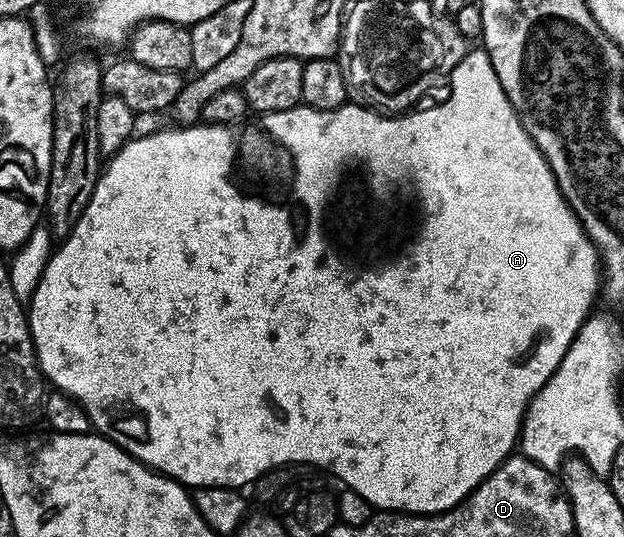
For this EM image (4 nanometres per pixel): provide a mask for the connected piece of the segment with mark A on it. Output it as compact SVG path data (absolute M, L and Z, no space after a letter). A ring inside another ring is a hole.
M477 49L470 55L462 54L457 60L457 67L451 72L451 79L453 88L442 103L425 107L422 111L413 111L410 115L397 115L394 119L389 116L392 114L370 109L368 106L356 107L353 101L346 102L344 107L334 111L320 111L314 107L298 105L283 113L254 118L254 123L242 122L240 126L220 127L210 123L172 125L166 131L153 131L150 135L138 134L122 145L114 155L108 156L107 162L102 166L101 174L97 176L95 193L91 193L91 201L87 201L83 217L79 217L75 229L71 229L71 233L64 236L56 250L50 254L49 263L43 269L43 277L39 277L39 285L27 304L37 363L41 366L41 374L45 376L48 386L71 396L87 413L90 428L96 434L105 436L145 466L176 479L189 489L245 489L263 473L272 471L275 467L294 465L293 463L314 463L315 466L338 475L348 490L359 493L359 497L363 497L381 513L439 515L463 502L503 460L514 454L521 434L521 422L525 420L529 402L536 397L539 389L543 389L555 369L559 369L559 361L563 361L577 330L585 324L594 310L593 302L599 299L603 268L596 247L562 197L543 153L539 153L535 141L531 141L527 129L523 129L511 101L507 101L507 93L503 93L503 85L499 85L499 77L495 77L495 69L489 63L489 54L484 49Z

